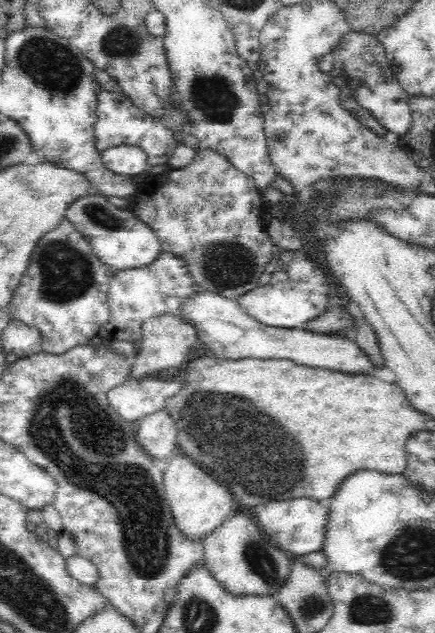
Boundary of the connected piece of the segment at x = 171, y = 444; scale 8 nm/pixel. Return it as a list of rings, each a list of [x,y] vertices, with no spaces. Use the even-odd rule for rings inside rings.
[[[164,406],[161,410],[142,418],[135,433],[139,446],[151,457],[170,459],[177,452],[178,430]]]

